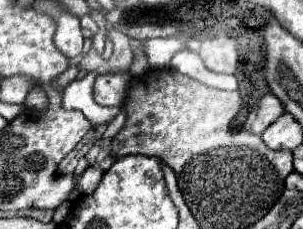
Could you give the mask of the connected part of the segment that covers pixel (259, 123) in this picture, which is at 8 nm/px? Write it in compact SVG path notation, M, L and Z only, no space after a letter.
M266 93L258 103L258 113L256 113L256 119L254 119L250 131L256 135L264 133L264 129L284 113L286 113L286 109L284 109L282 101L274 93Z

